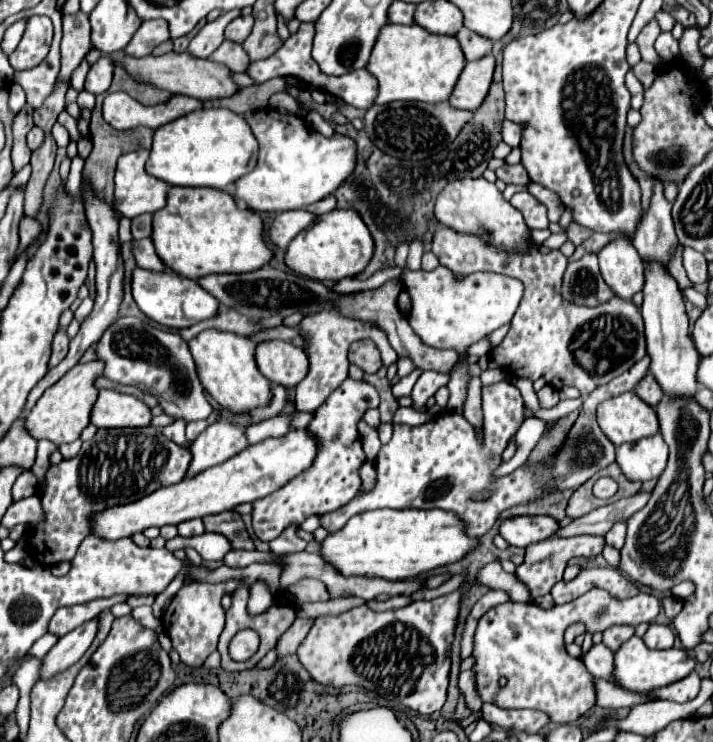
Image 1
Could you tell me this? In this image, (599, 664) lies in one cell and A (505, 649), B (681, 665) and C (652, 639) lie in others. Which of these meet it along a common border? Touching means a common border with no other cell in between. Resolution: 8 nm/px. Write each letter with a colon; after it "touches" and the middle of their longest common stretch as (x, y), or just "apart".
A: touches (587, 668)
B: touches (613, 666)
C: apart

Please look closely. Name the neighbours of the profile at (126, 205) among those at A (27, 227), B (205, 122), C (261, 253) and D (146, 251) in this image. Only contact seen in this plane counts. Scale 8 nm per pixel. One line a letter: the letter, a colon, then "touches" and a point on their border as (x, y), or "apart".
A: apart
B: touches (153, 175)
C: touches (166, 201)
D: apart

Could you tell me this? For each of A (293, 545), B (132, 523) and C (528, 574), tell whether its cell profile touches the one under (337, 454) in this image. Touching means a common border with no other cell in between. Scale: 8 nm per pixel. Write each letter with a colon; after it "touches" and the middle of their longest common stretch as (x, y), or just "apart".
A: touches (283, 530)
B: touches (300, 473)
C: apart

